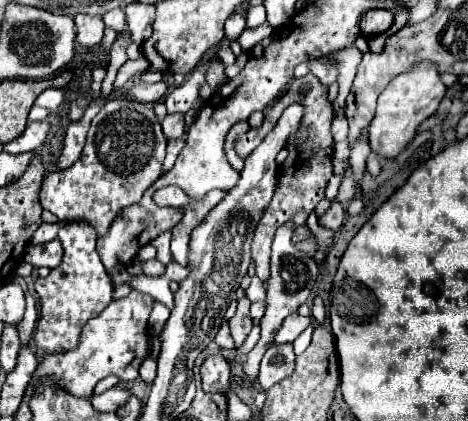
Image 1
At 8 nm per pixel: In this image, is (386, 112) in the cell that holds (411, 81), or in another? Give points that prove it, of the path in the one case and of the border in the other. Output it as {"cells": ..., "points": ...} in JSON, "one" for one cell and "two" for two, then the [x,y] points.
{"cells":"one","points":[[386,110]]}

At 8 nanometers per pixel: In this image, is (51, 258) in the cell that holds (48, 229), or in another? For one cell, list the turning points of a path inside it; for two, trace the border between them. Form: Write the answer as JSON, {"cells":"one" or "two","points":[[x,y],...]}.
{"cells":"two","points":[[29,245],[47,244],[48,242],[57,239]]}

